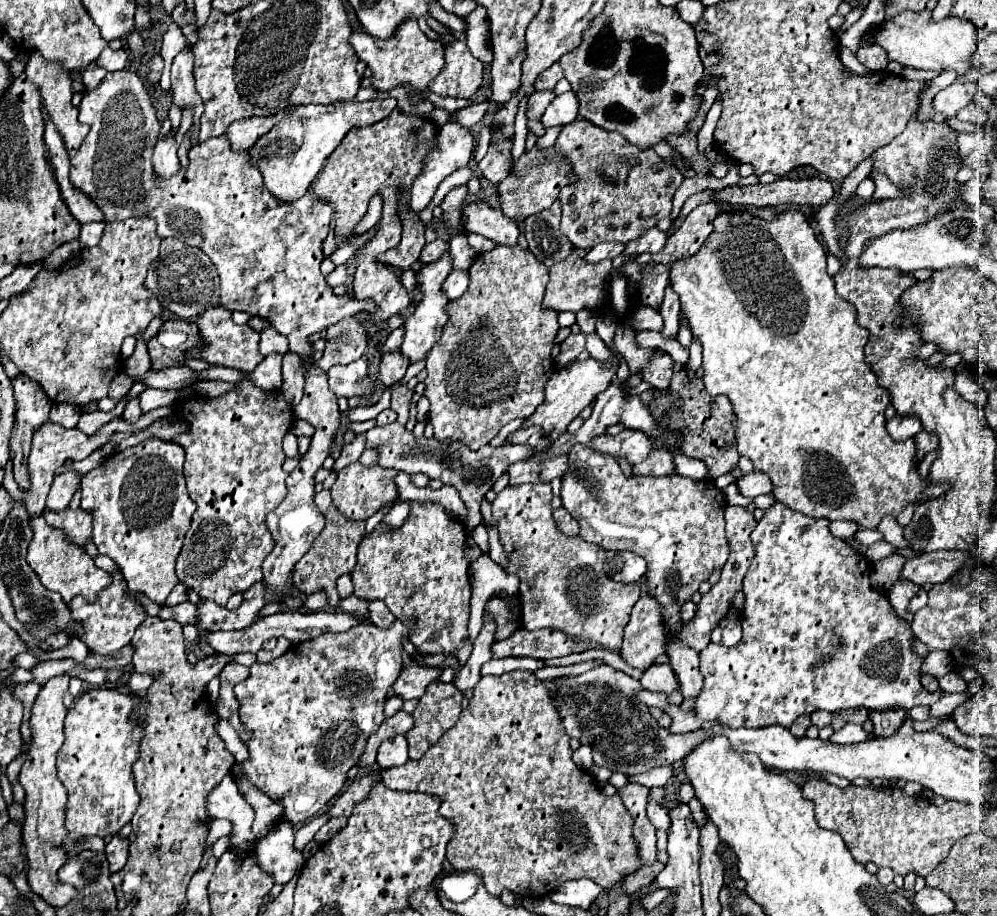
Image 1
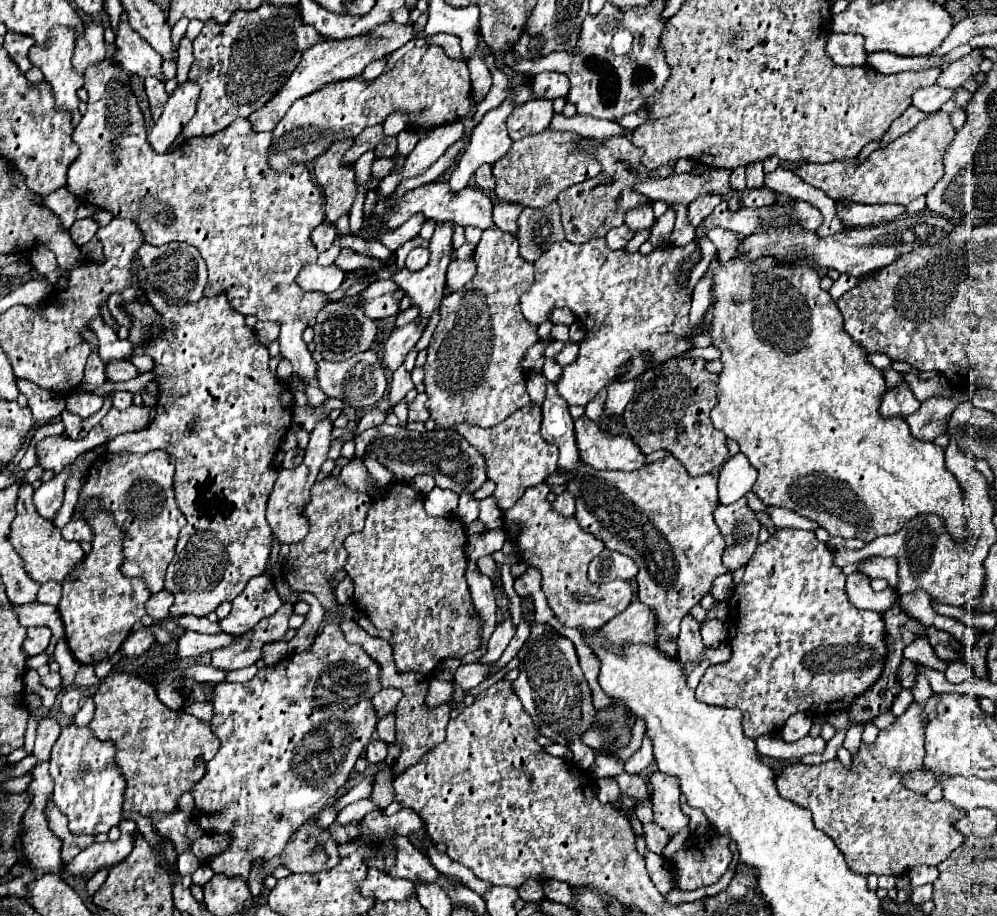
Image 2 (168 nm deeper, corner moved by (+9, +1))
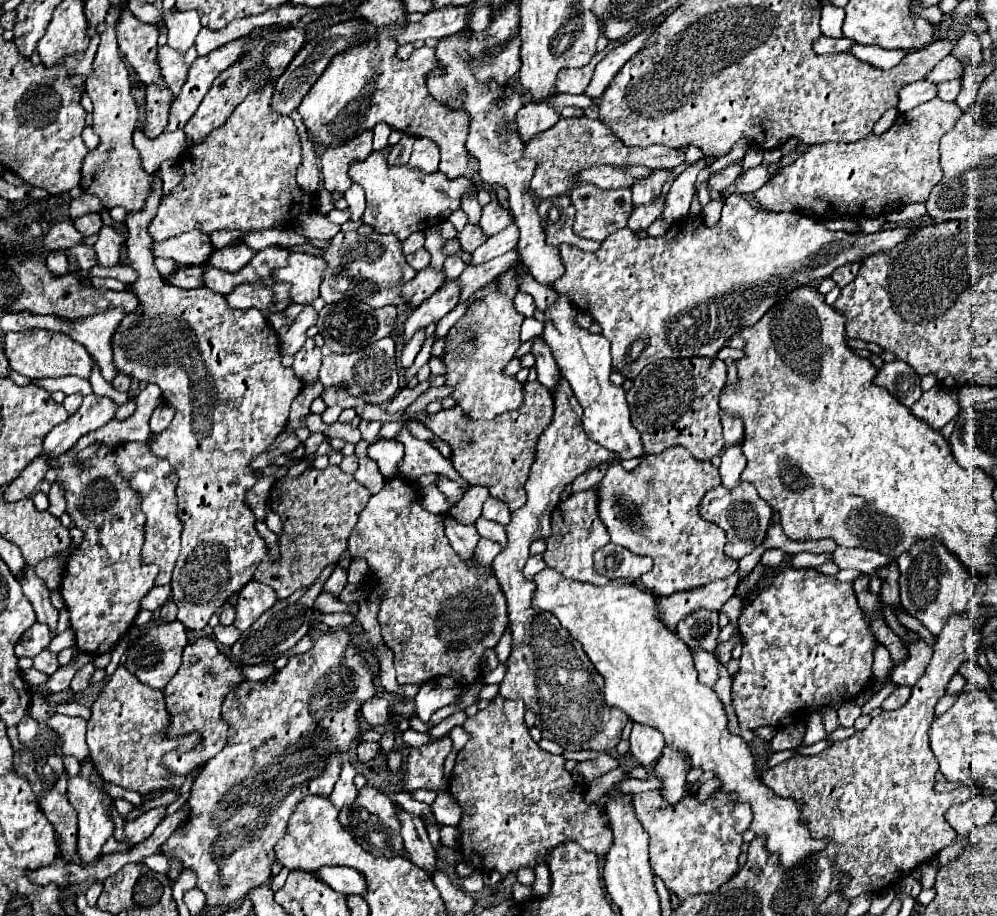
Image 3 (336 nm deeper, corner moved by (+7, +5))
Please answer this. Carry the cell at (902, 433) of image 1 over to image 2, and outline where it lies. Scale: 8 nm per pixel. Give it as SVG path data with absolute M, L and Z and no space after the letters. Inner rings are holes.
M901 382L883 394L879 412L883 416L897 416L897 414L909 416L919 406L921 406L921 402L915 398L915 394L911 394L911 388L905 382Z

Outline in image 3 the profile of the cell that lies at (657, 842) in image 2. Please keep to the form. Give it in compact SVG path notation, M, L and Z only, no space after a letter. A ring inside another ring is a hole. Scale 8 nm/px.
M651 790L635 794L633 808L637 820L649 834L651 868L679 900L699 892L713 892L739 870L737 858L743 844L743 832L753 820L749 804L733 806L729 798L713 796L699 804L695 794L687 794L677 810L669 810L669 806L661 802L661 794Z

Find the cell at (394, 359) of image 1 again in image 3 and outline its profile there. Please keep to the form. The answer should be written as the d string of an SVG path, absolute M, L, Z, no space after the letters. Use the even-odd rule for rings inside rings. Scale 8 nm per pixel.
M451 282L451 284L445 284L441 290L437 290L417 310L413 310L411 316L405 320L403 344L407 344L417 330L429 326L431 322L441 320L447 312L451 312L457 306L457 296L459 296L459 286L457 282Z

